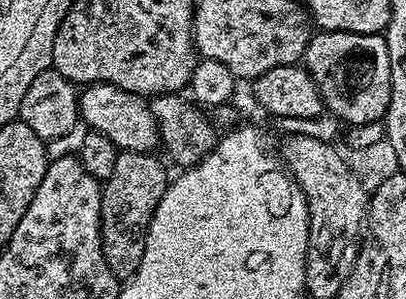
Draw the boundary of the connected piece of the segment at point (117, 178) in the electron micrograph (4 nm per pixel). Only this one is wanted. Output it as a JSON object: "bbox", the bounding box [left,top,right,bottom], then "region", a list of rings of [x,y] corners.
{"bbox":[101,152,169,279],"region":[[[120,152],[113,167],[113,175],[109,175],[109,179],[101,185],[103,254],[105,263],[109,263],[109,271],[113,271],[113,275],[120,279],[133,276],[137,267],[141,267],[141,255],[145,255],[147,228],[157,211],[157,203],[161,203],[169,184],[167,169],[155,156],[154,152]]]}

